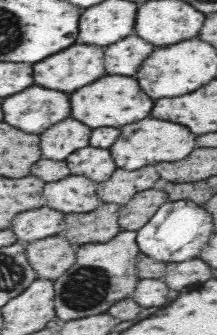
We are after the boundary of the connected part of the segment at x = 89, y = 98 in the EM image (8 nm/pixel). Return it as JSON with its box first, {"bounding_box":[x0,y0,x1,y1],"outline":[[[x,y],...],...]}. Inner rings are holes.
{"bounding_box":[70,76,154,128],"outline":[[[104,76],[102,80],[96,80],[94,84],[88,84],[86,88],[70,94],[72,104],[72,118],[82,120],[82,124],[88,124],[90,128],[100,126],[126,126],[132,122],[138,122],[146,116],[150,116],[150,110],[154,102],[140,90],[138,82],[130,76]]]}

